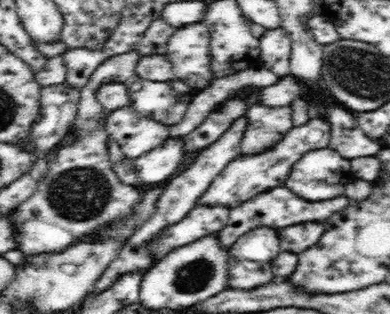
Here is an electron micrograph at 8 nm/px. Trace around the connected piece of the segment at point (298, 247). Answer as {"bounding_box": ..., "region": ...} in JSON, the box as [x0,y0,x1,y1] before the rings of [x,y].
{"bounding_box":[278,223,324,253],"region":[[[302,223],[302,225],[292,225],[282,231],[278,231],[280,237],[280,247],[290,253],[300,253],[312,245],[318,243],[318,239],[324,233],[324,225],[320,223]]]}

